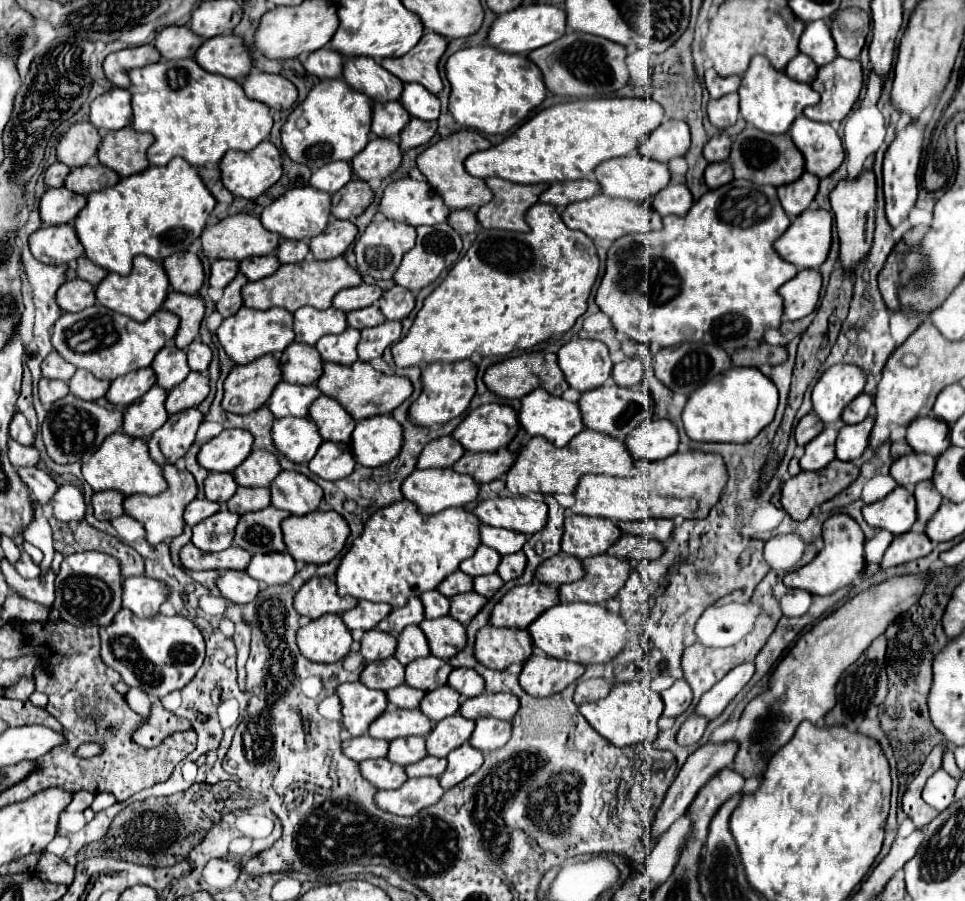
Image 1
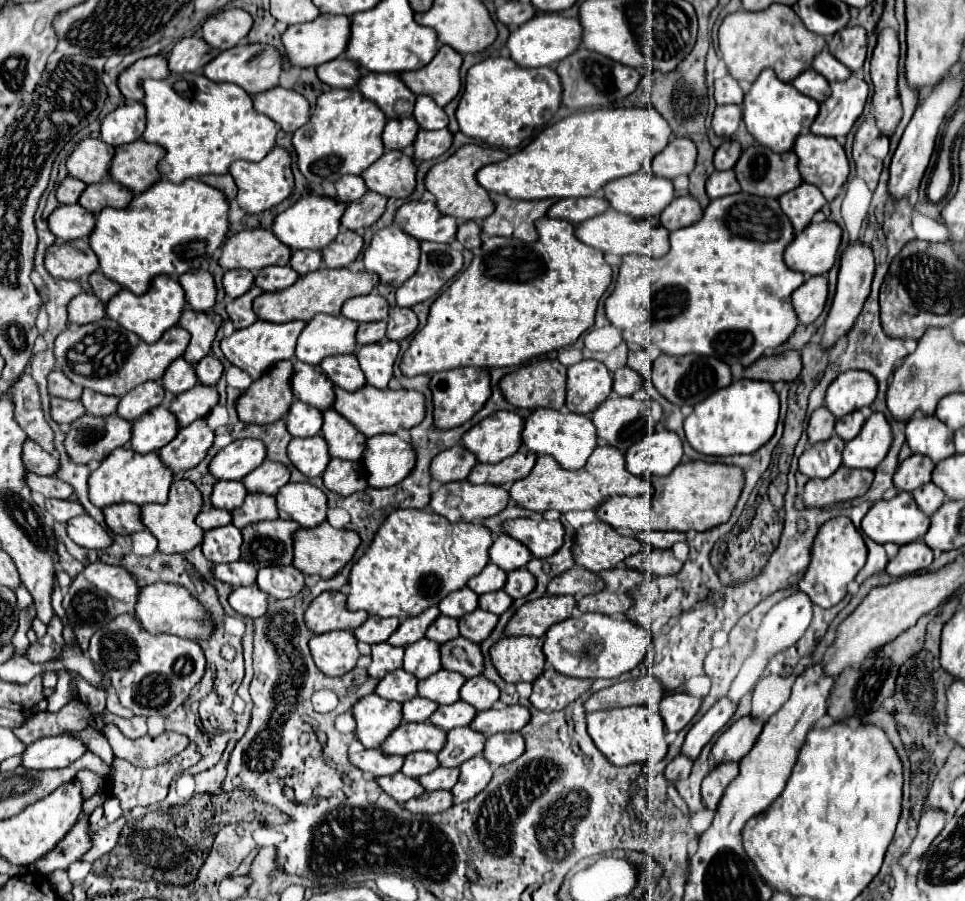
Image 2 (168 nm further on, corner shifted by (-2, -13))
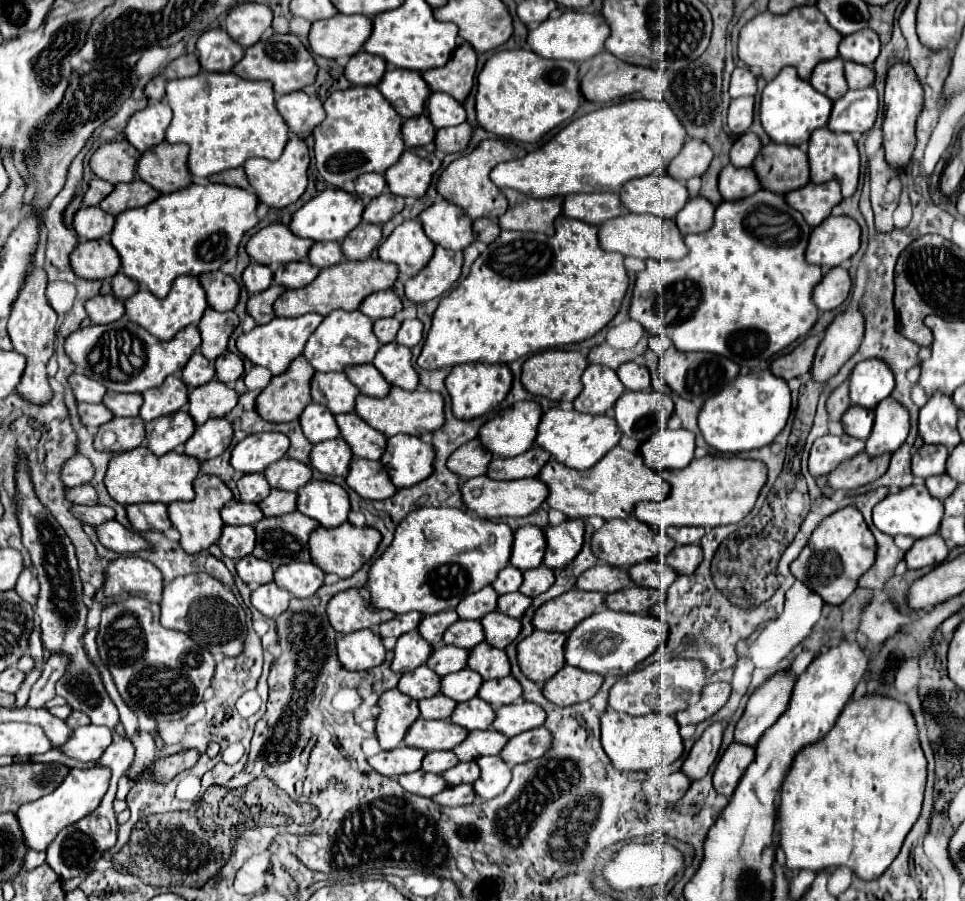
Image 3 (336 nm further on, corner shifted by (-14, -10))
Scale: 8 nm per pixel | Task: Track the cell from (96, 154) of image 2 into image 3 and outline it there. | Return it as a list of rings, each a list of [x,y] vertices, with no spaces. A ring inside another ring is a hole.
[[[110,141],[100,145],[90,157],[90,169],[96,177],[112,185],[132,181],[140,151],[128,141]]]

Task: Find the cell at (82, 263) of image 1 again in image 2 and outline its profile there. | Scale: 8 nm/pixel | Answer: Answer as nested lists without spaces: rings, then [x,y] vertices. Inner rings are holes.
[[[96,270],[96,272],[90,276],[90,284],[92,284],[94,294],[96,294],[104,304],[106,304],[112,296],[116,296],[116,294],[122,290],[120,284],[108,280],[100,270]]]

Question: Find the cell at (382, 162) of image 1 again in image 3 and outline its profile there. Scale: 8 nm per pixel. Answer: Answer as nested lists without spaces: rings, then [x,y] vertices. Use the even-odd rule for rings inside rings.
[[[424,147],[406,149],[400,155],[400,159],[392,167],[388,167],[388,171],[384,173],[384,179],[386,179],[386,185],[388,185],[388,189],[392,193],[396,193],[400,197],[416,197],[418,199],[418,197],[422,197],[428,191],[432,175],[438,171],[438,167],[440,167],[440,159],[434,153],[426,151]]]

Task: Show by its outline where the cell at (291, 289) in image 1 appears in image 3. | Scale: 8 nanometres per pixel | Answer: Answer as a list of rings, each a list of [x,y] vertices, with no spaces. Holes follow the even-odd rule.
[[[366,259],[366,261],[340,261],[334,267],[320,269],[318,277],[300,289],[286,289],[274,301],[276,317],[300,317],[304,313],[318,313],[328,315],[334,309],[354,311],[358,305],[372,293],[390,289],[398,277],[398,267],[392,263],[384,263],[380,259]]]

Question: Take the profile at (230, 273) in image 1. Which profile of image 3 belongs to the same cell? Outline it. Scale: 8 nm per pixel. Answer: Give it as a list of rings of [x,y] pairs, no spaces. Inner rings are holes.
[[[250,263],[242,273],[242,281],[244,281],[244,287],[248,293],[260,293],[270,287],[272,275],[274,273],[270,267],[260,265],[260,263]]]

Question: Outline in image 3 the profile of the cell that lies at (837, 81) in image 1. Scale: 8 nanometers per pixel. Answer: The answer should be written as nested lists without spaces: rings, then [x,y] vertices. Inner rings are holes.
[[[874,87],[848,91],[842,99],[834,101],[828,129],[844,133],[864,133],[872,129],[876,115],[878,115],[878,93]]]

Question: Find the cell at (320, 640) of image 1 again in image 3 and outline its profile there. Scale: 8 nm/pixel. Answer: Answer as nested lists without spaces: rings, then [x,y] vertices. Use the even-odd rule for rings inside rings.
[[[360,629],[336,641],[336,655],[344,669],[362,671],[380,665],[386,659],[386,649],[374,631]]]

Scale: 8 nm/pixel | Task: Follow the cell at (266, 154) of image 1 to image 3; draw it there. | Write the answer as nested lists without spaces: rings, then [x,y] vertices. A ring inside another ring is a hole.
[[[290,139],[286,143],[286,149],[282,153],[282,157],[278,161],[268,161],[268,159],[248,159],[244,163],[244,171],[248,175],[248,181],[252,185],[252,189],[258,195],[260,203],[266,203],[268,207],[286,207],[294,201],[300,199],[300,195],[306,191],[308,185],[308,165],[310,165],[310,157],[308,157],[308,145],[302,139]]]

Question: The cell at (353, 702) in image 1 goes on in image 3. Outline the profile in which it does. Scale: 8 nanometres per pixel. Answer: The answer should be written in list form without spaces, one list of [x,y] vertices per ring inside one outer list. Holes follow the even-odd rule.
[[[390,689],[380,695],[378,707],[380,715],[376,719],[376,737],[382,749],[394,749],[402,743],[408,727],[420,717],[418,701],[398,689]]]

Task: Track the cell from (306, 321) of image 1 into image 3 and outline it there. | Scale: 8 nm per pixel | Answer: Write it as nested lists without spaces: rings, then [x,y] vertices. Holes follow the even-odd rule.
[[[332,311],[324,317],[318,329],[310,335],[304,357],[316,371],[344,371],[346,365],[372,363],[376,351],[380,349],[380,341],[372,333],[372,319],[360,311]]]

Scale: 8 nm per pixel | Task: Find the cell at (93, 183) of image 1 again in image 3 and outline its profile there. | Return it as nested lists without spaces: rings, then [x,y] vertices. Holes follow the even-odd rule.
[[[134,179],[130,183],[118,183],[114,187],[114,191],[100,201],[100,209],[108,211],[110,215],[118,215],[124,209],[132,209],[132,207],[144,207],[148,205],[152,199],[156,199],[160,193],[156,189],[152,189],[148,183]]]

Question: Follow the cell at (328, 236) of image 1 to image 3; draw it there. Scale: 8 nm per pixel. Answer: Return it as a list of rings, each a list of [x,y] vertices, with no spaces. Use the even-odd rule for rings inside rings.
[[[360,223],[360,227],[352,229],[350,235],[342,243],[342,253],[350,261],[362,261],[368,259],[370,253],[378,247],[382,239],[382,229],[378,225]]]

